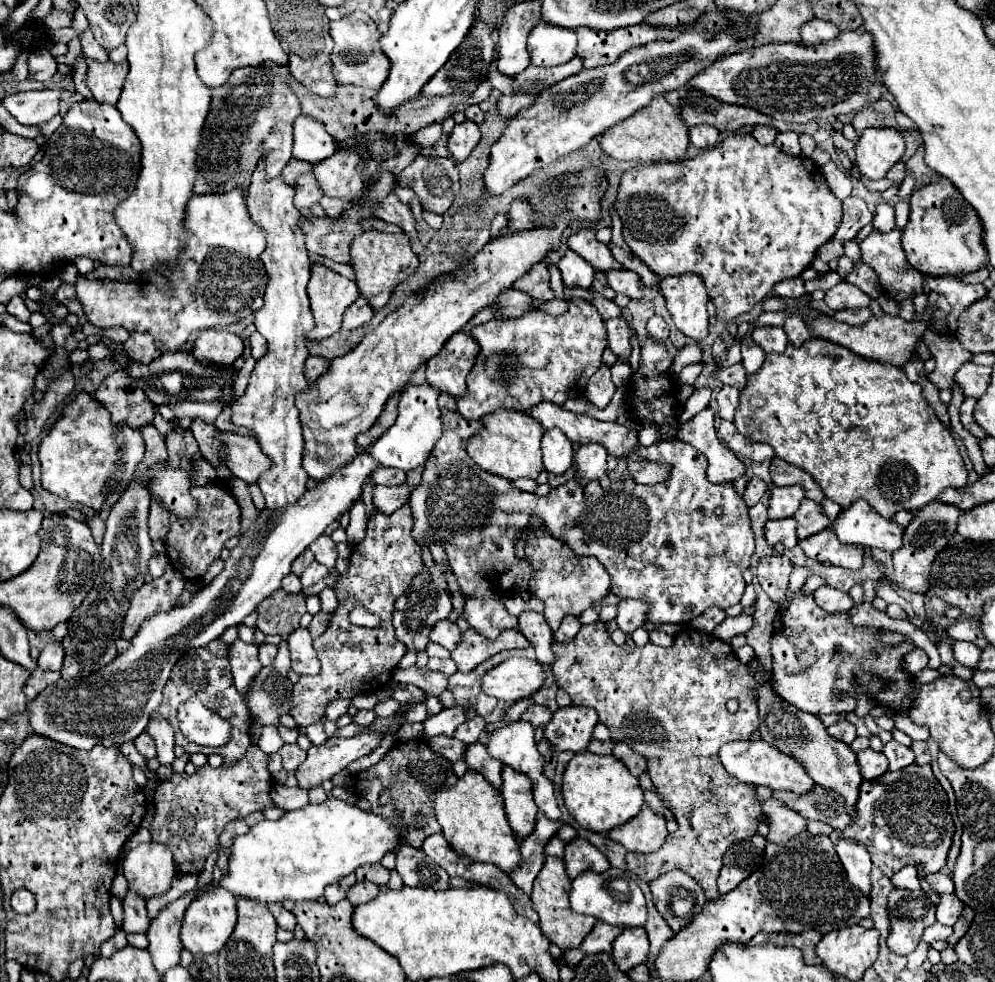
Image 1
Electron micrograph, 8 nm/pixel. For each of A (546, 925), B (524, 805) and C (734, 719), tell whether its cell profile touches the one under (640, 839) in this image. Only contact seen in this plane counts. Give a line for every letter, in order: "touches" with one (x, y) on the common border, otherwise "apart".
A: apart
B: apart
C: touches (651, 851)

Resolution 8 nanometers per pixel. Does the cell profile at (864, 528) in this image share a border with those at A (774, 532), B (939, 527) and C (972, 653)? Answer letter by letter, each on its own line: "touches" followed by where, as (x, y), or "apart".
A: apart
B: touches (901, 541)
C: apart

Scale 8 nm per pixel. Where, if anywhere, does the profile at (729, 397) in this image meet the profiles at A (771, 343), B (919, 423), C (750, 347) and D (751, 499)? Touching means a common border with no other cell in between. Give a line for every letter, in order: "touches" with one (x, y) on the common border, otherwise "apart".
A: apart
B: touches (738, 405)
C: apart
D: apart

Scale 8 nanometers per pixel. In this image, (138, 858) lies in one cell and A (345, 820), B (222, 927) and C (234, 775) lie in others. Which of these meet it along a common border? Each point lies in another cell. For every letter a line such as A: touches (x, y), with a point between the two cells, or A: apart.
A: apart
B: apart
C: touches (170, 849)

